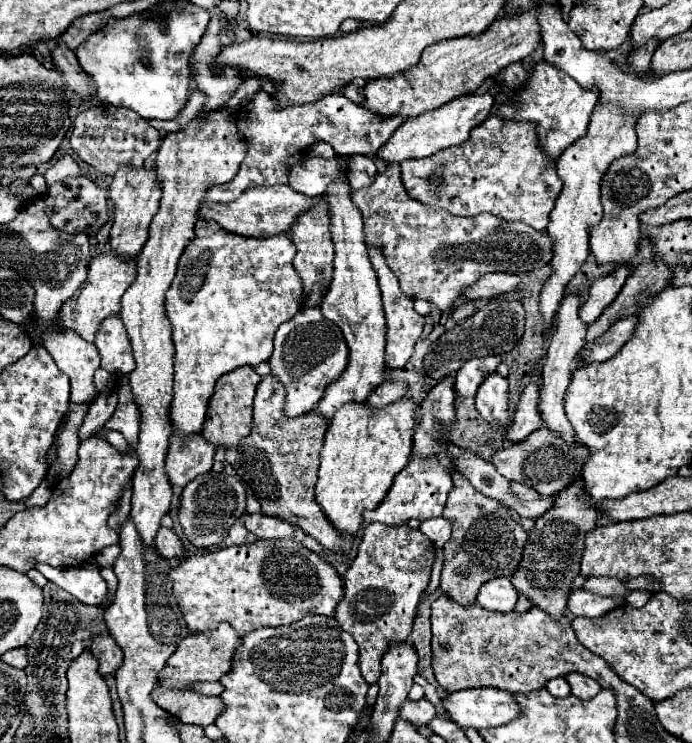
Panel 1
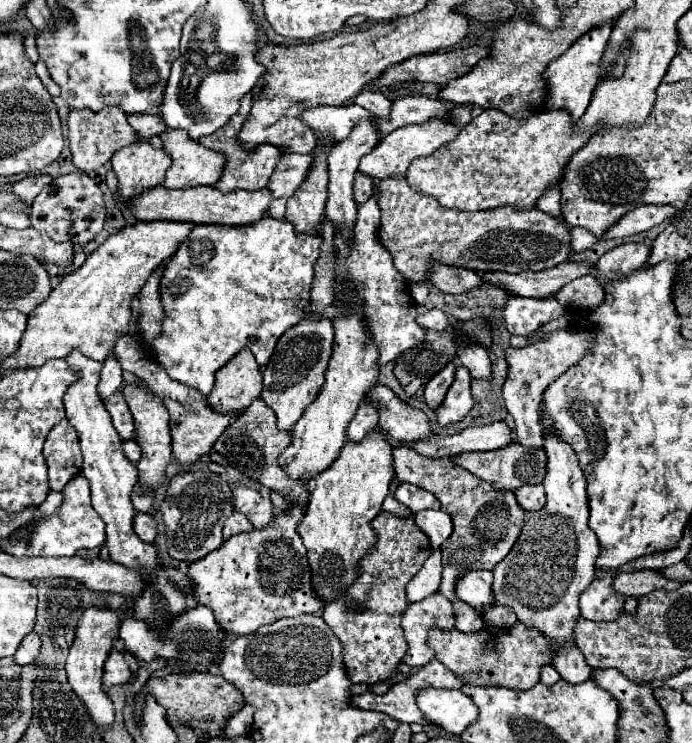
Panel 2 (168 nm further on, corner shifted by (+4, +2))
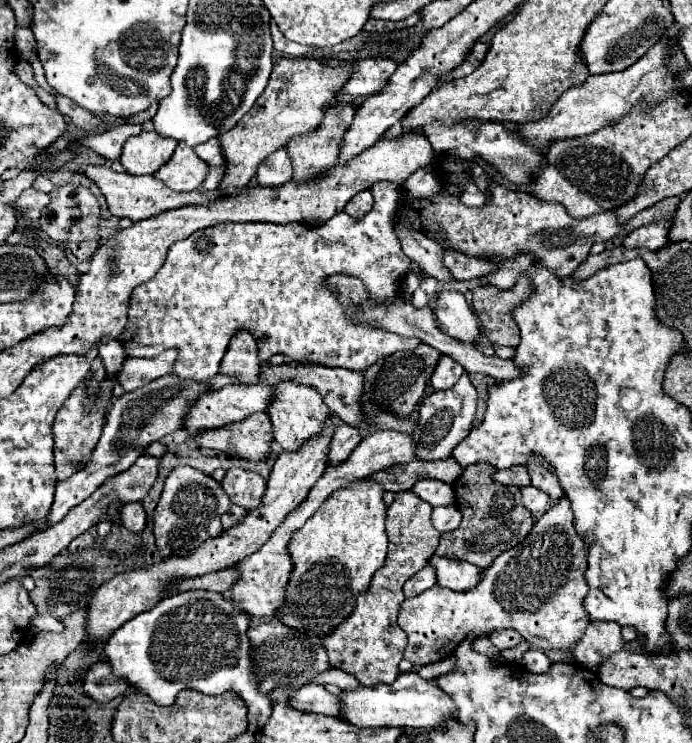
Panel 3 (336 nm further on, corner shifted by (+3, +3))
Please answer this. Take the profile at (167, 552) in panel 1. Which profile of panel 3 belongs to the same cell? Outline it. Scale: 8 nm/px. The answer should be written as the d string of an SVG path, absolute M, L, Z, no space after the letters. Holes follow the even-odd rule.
M130 502L122 506L120 512L120 524L126 526L132 532L142 532L146 526L146 512L140 502Z

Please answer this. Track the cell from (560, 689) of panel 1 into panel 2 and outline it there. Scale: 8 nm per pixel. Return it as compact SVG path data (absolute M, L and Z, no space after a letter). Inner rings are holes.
M553 665L543 667L543 671L541 671L541 683L543 685L555 685L559 679L561 679L561 675L555 671Z

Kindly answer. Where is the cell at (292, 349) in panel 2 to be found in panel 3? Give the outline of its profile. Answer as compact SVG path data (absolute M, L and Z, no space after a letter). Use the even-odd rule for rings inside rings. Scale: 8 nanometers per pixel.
M280 382L276 388L276 400L268 408L268 416L272 420L274 440L282 446L282 450L296 452L306 440L320 436L326 420L332 416L330 408L324 404L320 392L310 386L294 384L294 382Z

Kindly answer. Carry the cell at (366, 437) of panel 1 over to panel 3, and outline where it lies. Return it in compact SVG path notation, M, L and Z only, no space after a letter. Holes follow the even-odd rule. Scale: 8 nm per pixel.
M358 480L346 488L336 490L320 508L318 512L306 520L306 524L294 532L288 552L294 564L290 574L290 584L286 584L286 604L282 612L278 612L278 620L288 628L298 632L314 634L318 638L328 636L338 624L342 624L354 610L356 598L370 588L370 580L378 568L382 568L388 548L388 536L384 532L384 518L386 506L382 502L384 490L374 480Z

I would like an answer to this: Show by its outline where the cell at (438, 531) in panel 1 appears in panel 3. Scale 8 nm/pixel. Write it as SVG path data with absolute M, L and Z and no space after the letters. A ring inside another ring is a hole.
M438 506L432 512L432 524L438 532L452 532L460 526L462 512L458 506Z

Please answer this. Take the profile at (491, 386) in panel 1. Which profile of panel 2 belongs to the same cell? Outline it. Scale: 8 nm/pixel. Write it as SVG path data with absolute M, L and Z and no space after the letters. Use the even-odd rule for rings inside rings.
M461 343L459 361L461 361L461 365L465 365L469 369L473 379L479 379L479 381L491 379L491 359L489 359L489 353L485 347Z

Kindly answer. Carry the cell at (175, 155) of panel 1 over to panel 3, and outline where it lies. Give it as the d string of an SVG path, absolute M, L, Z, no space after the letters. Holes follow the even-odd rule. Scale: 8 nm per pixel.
M178 144L172 158L160 168L158 174L154 174L154 178L162 180L168 188L176 192L192 192L200 188L206 174L208 168L196 156L196 152L186 144Z

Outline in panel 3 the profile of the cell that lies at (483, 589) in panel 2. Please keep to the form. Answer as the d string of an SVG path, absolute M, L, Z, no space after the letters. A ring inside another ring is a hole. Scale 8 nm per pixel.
M434 554L428 562L436 570L436 584L450 590L458 590L458 592L474 588L482 574L482 570L470 562L442 558L438 554Z

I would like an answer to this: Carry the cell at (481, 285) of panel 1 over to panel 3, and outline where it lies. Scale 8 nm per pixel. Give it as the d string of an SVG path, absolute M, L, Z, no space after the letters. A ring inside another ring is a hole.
M394 214L394 232L396 232L398 240L400 240L402 252L410 260L418 262L420 268L428 276L434 276L436 280L442 280L442 282L452 280L450 272L442 264L442 252L444 252L444 248L440 244L436 244L434 240L430 240L422 232L410 228L408 220L400 220L396 214Z

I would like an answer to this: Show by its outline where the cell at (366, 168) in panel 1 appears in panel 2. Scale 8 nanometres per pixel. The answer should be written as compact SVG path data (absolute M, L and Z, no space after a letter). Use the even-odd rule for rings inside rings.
M361 171L355 173L355 183L353 183L353 193L357 203L365 203L373 195L373 179Z

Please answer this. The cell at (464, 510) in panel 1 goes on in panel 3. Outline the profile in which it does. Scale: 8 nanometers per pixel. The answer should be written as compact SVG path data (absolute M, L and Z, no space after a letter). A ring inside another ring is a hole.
M478 462L468 466L460 478L454 482L456 504L462 512L462 524L454 532L446 532L440 538L440 546L436 548L438 556L450 556L458 560L466 560L478 568L488 568L496 556L504 550L520 544L536 518L522 506L520 488L502 486L494 480L494 466L488 462Z

